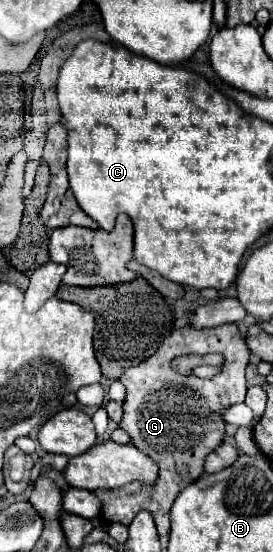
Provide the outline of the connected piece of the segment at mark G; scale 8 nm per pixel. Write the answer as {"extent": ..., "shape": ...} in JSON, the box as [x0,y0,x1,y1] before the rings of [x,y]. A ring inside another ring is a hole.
{"extent":[94,324,250,536],"shape":[[[224,324],[224,326],[216,326],[216,328],[194,328],[194,326],[184,326],[180,330],[174,330],[162,344],[160,348],[146,358],[144,362],[140,362],[138,366],[132,366],[128,370],[124,370],[124,374],[120,376],[120,382],[126,386],[126,400],[124,400],[124,414],[120,420],[120,428],[124,432],[130,434],[132,444],[136,448],[140,448],[146,456],[150,456],[160,472],[156,482],[144,484],[144,482],[130,482],[126,488],[120,486],[116,490],[104,490],[98,488],[94,494],[98,494],[98,498],[102,500],[102,518],[108,522],[120,522],[120,524],[130,524],[132,518],[140,512],[140,510],[150,510],[158,528],[160,536],[168,536],[170,532],[170,508],[176,500],[176,496],[192,482],[196,482],[202,474],[204,474],[204,460],[206,456],[224,440],[224,418],[222,418],[222,410],[244,402],[246,396],[246,380],[244,380],[244,370],[248,366],[248,358],[250,358],[250,350],[246,348],[246,342],[238,330],[236,324]],[[210,352],[218,352],[224,356],[224,364],[222,370],[210,378],[198,378],[194,374],[190,376],[182,376],[178,372],[172,370],[172,360],[178,358],[180,354],[210,354]]]}

